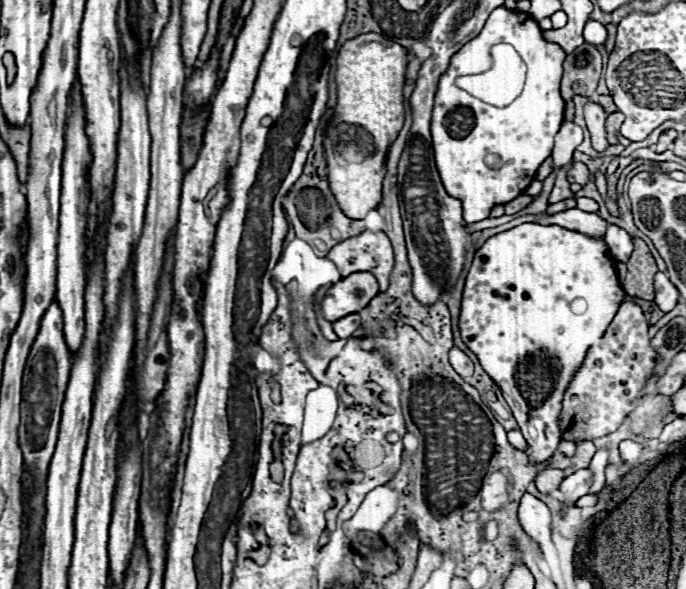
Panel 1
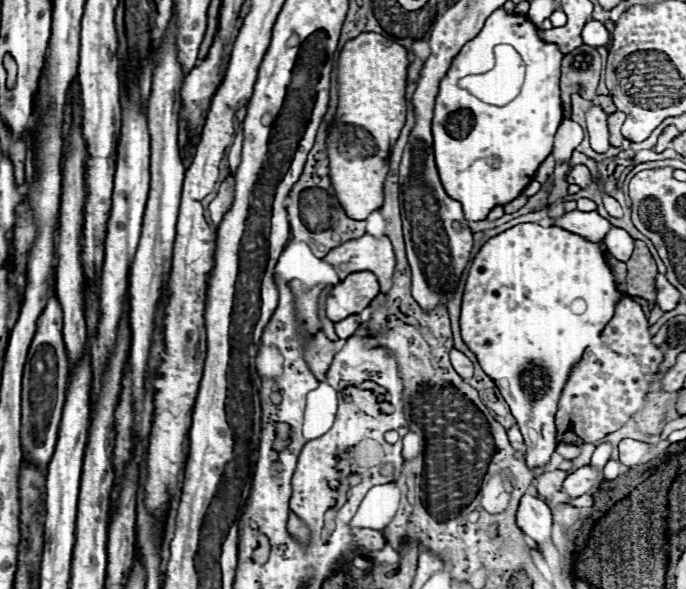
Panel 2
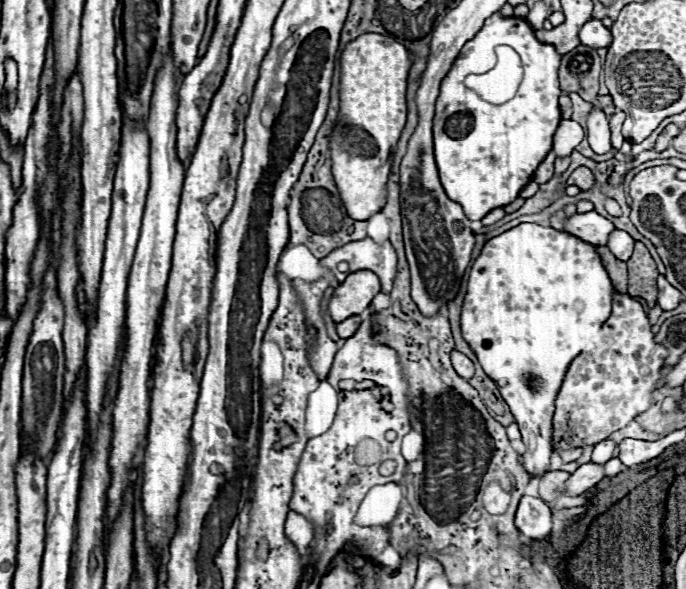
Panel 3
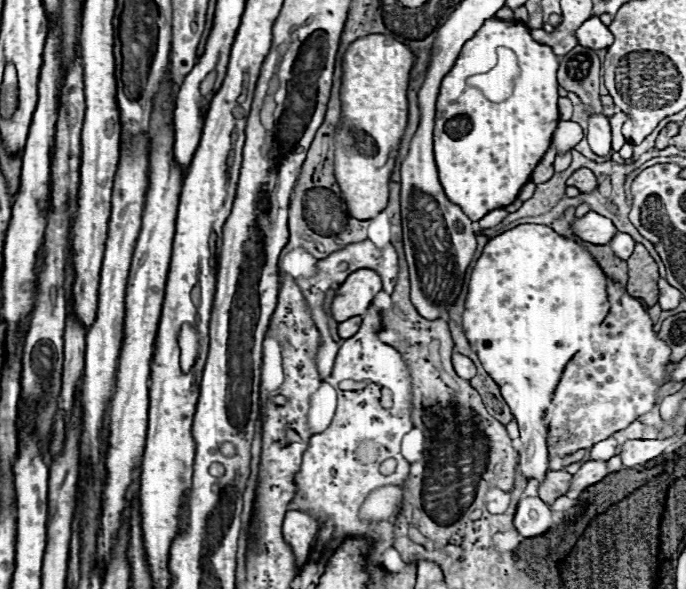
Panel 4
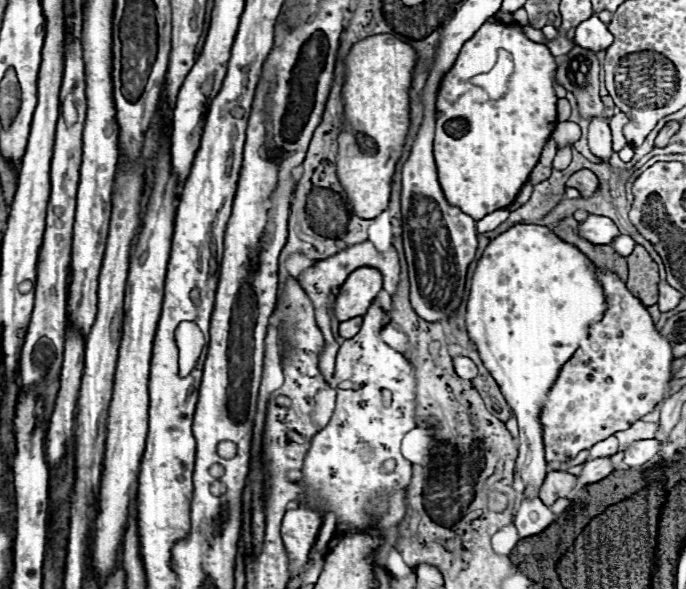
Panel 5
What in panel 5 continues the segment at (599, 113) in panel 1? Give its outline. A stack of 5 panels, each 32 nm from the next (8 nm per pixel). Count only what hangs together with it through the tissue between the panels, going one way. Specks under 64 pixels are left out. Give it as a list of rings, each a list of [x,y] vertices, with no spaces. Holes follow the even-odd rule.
[[[594,118],[590,120],[588,128],[588,146],[592,154],[602,158],[604,162],[610,160],[612,154],[612,140],[610,140],[610,126],[606,118]]]

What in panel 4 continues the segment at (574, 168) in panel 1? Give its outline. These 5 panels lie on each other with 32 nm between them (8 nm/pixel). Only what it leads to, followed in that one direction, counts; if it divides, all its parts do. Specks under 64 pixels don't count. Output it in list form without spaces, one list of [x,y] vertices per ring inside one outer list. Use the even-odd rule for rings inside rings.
[[[578,168],[566,184],[576,186],[580,192],[592,192],[596,188],[596,176],[588,168]]]

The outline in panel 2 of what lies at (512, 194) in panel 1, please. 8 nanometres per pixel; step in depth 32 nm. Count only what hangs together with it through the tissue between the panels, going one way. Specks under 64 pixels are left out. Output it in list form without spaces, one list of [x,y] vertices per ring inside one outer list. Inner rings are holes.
[[[498,8],[490,14],[486,20],[482,32],[466,42],[458,56],[454,56],[452,66],[448,68],[446,76],[440,80],[440,90],[436,96],[436,108],[434,108],[434,120],[432,120],[432,134],[434,134],[434,154],[436,154],[436,166],[442,178],[442,184],[450,198],[458,200],[464,208],[464,216],[468,222],[478,222],[488,216],[488,212],[494,206],[504,206],[518,198],[522,190],[532,182],[534,172],[538,166],[548,158],[552,152],[554,134],[562,122],[562,100],[560,100],[560,64],[562,64],[562,52],[556,44],[544,42],[538,36],[536,24],[522,14],[508,14],[504,8]],[[498,44],[510,44],[516,48],[516,52],[522,56],[526,64],[526,80],[520,90],[520,94],[506,104],[504,108],[490,106],[478,98],[474,98],[470,92],[464,92],[458,86],[458,80],[468,74],[482,74],[494,66],[494,46]]]

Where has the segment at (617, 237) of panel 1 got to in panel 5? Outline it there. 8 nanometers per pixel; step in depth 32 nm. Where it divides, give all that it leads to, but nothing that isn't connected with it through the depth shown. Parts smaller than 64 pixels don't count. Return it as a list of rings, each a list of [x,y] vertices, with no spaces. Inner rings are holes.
[[[620,234],[618,238],[614,238],[612,240],[612,244],[610,244],[620,256],[630,256],[632,254],[632,250],[634,250],[634,246],[636,246],[636,242],[630,238],[630,236],[626,236],[626,234]]]

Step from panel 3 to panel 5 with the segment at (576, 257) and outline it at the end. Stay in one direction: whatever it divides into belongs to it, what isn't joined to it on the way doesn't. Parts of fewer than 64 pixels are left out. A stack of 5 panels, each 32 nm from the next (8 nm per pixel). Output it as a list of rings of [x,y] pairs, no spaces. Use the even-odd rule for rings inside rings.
[[[518,224],[496,236],[486,246],[472,274],[470,296],[466,302],[466,330],[470,340],[476,344],[480,360],[498,382],[506,402],[518,418],[520,456],[516,460],[516,476],[522,478],[526,486],[534,486],[534,492],[538,492],[548,472],[544,430],[540,424],[540,412],[546,404],[546,396],[554,386],[562,364],[566,364],[566,360],[570,360],[570,356],[580,348],[582,338],[588,336],[590,324],[602,320],[604,312],[604,288],[598,280],[594,262],[578,246],[558,238],[548,226]]]

